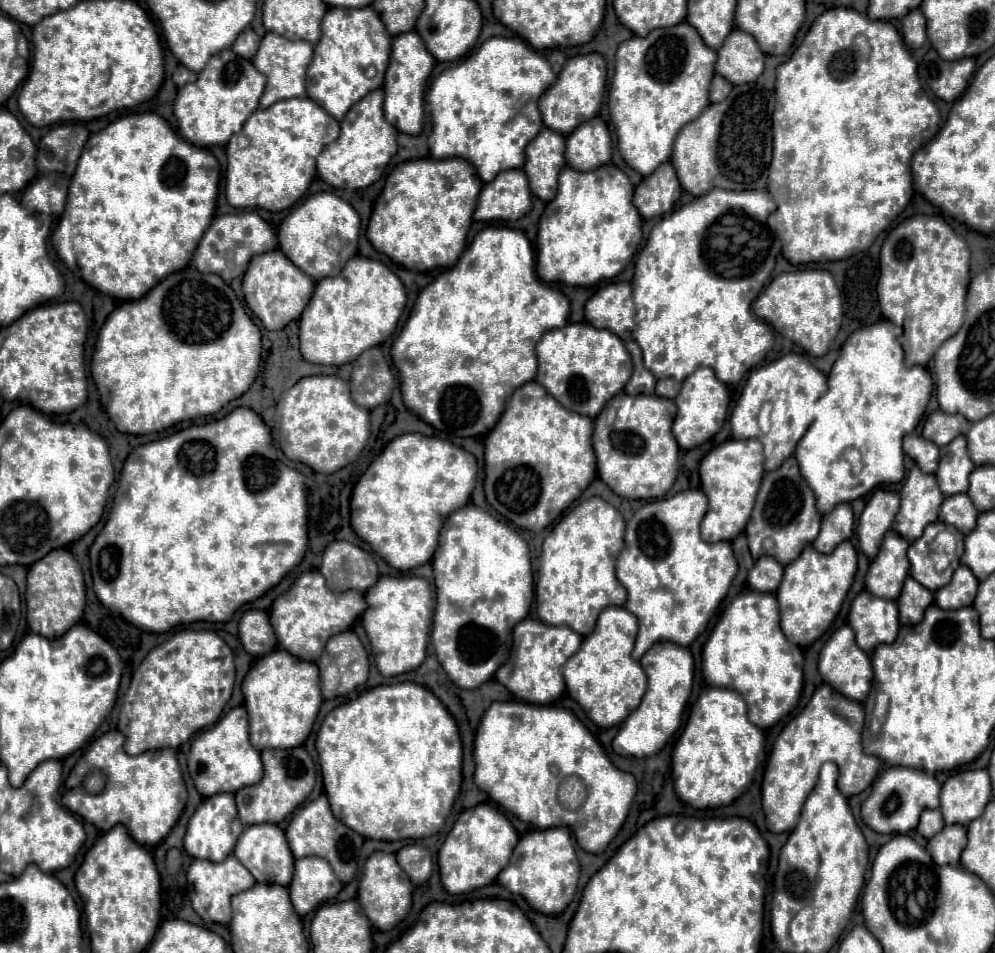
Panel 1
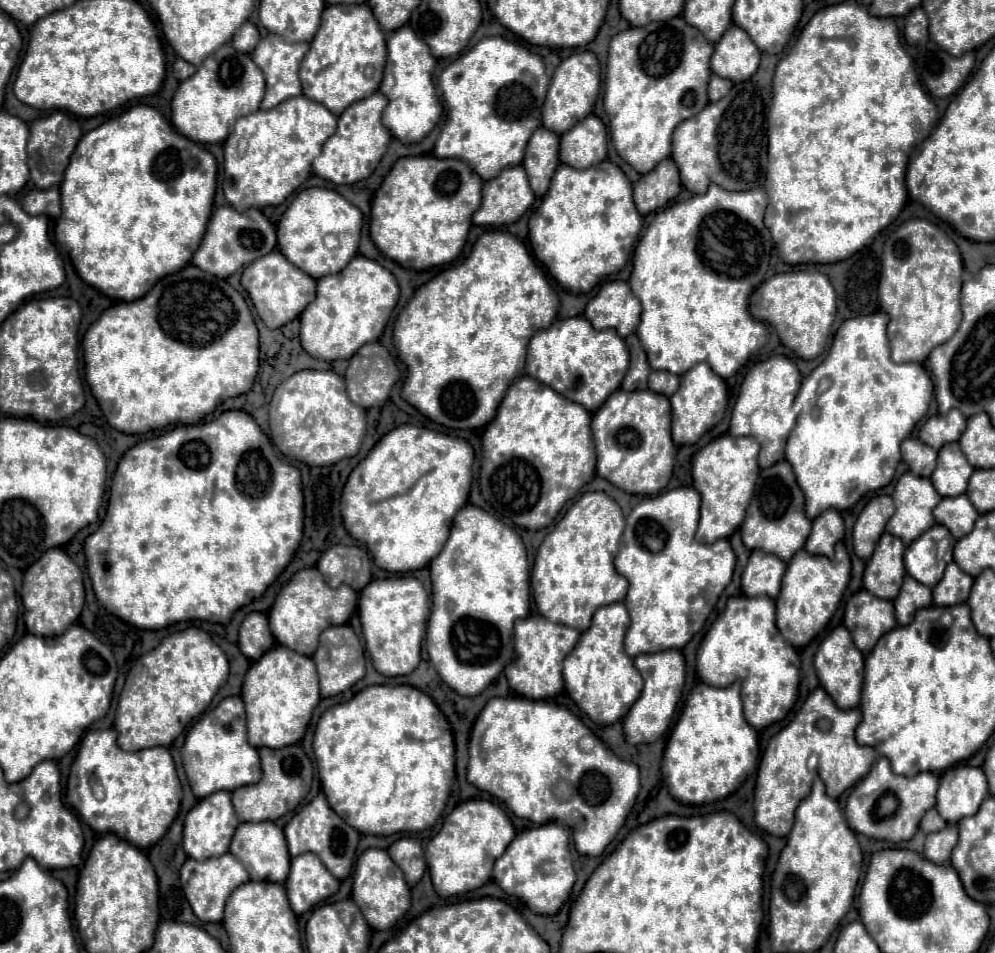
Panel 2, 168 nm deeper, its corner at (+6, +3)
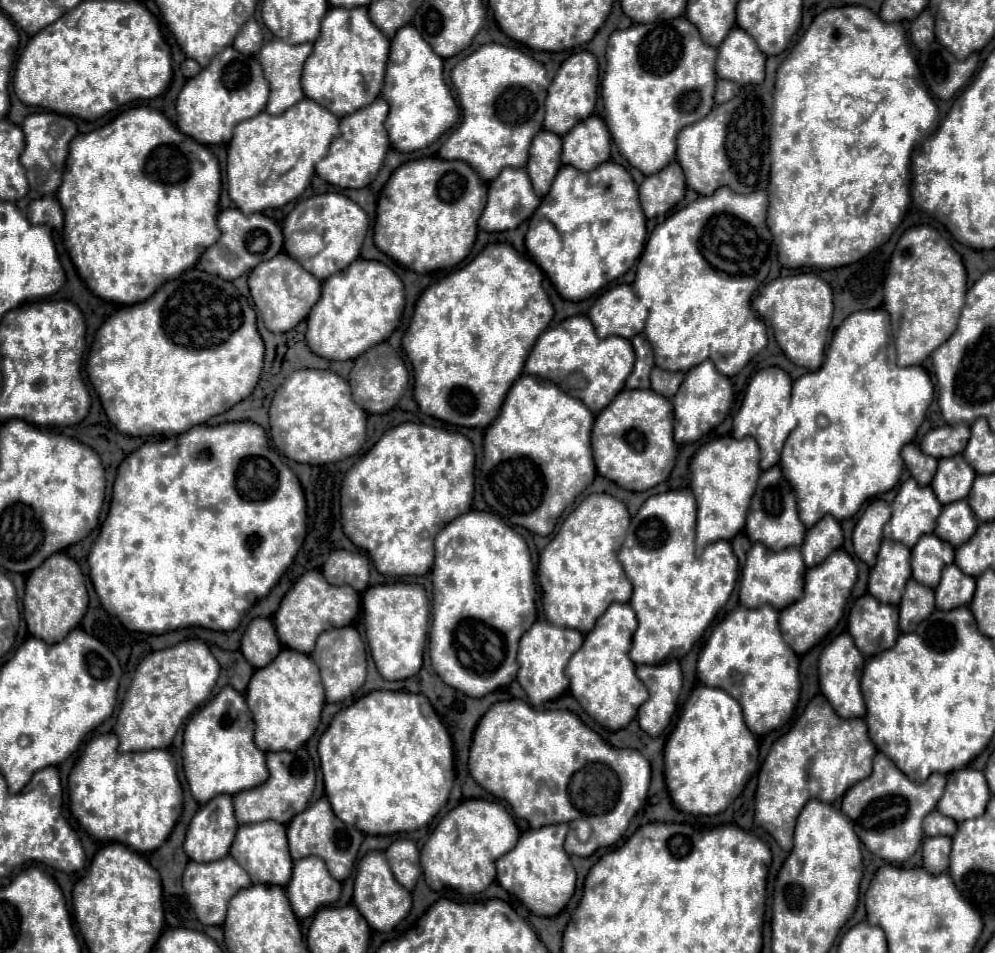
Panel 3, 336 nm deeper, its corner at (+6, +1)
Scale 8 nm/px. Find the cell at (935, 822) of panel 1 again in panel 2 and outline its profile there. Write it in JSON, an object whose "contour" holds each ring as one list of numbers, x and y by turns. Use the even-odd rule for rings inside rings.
{"contour":[[935,808,927,810,925,816,921,818,919,822,919,828,929,834,929,832,937,832,937,830,943,830,943,826,947,826,947,822,943,822,943,818,939,818,939,812]]}

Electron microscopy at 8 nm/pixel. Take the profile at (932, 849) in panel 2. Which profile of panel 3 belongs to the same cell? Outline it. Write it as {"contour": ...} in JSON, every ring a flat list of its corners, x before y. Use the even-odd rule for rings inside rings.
{"contour":[[935,836,923,840,923,868,933,876,947,872,949,868,949,852,951,852,951,838,949,836]]}

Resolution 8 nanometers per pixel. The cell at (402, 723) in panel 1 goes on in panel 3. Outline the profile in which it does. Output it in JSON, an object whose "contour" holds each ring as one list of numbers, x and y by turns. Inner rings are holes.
{"contour":[[377,690,354,701,349,708,335,714,321,736,319,758,325,778,325,794,333,812,345,824,355,824,355,828,367,834,387,836,427,826,445,806,455,779,452,739,423,694]]}

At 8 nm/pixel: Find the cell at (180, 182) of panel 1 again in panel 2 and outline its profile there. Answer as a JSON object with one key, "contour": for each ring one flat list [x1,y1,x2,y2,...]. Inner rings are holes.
{"contour":[[133,106,79,140,61,184,61,216,55,240,89,286,109,298,131,302,147,294,159,278,189,264,213,212,215,182,217,162,209,150,183,138,155,108]]}

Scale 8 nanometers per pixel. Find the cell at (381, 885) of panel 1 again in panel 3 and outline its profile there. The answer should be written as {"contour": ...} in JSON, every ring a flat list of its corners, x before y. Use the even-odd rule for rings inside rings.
{"contour":[[369,852,359,860,357,876,355,876,353,904,365,916,369,926,377,932,391,932,409,914,411,892,395,880,395,874,391,872,391,866,389,866,383,852]]}

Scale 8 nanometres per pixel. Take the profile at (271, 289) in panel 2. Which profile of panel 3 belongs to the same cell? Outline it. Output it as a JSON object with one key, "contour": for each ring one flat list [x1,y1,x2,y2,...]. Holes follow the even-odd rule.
{"contour":[[281,252,279,256,253,268,253,272,249,274,249,290,265,326,271,332,279,334,295,328,301,320,307,318,309,310,321,296,321,282,311,276,297,260]]}

